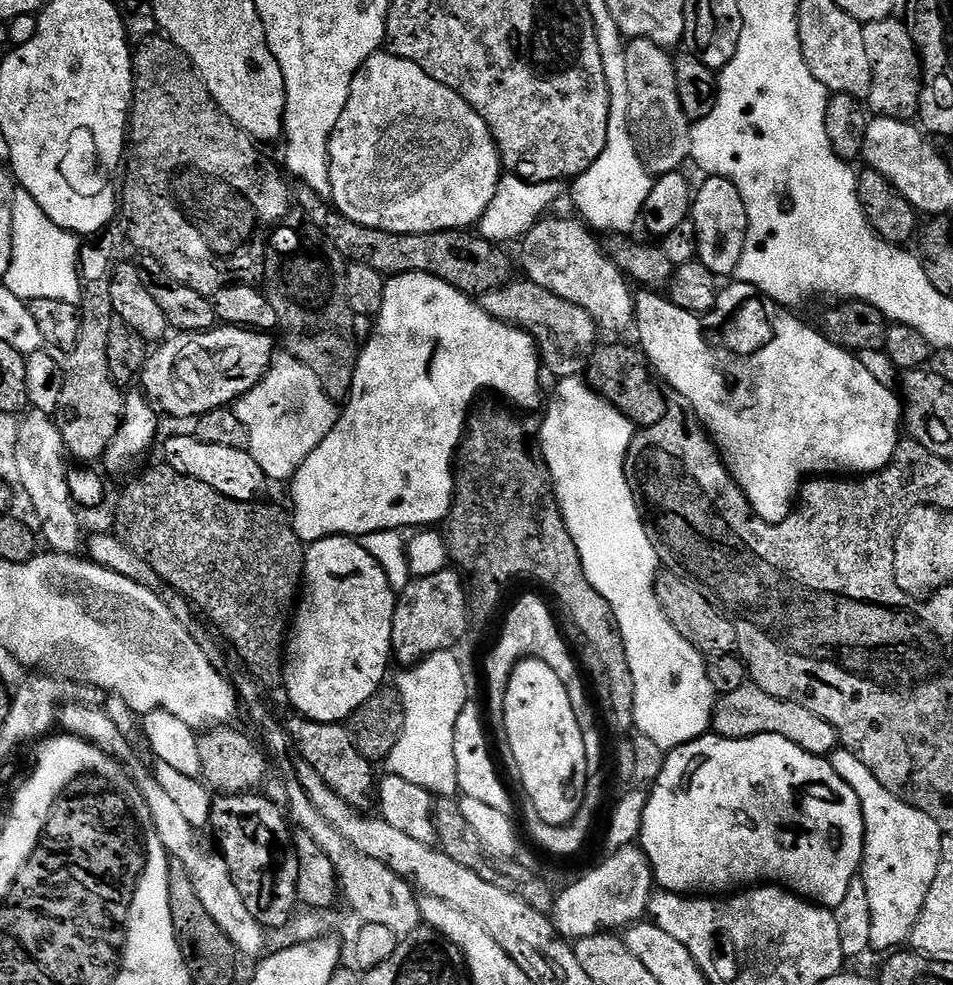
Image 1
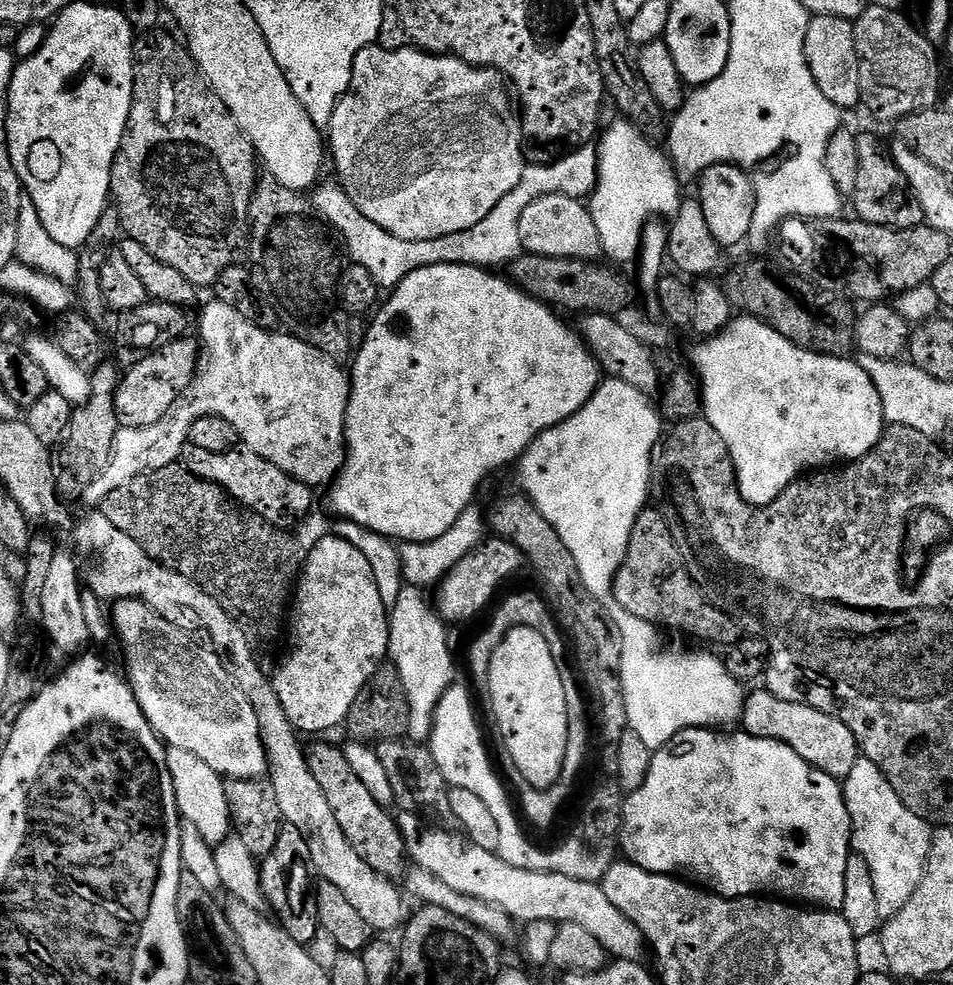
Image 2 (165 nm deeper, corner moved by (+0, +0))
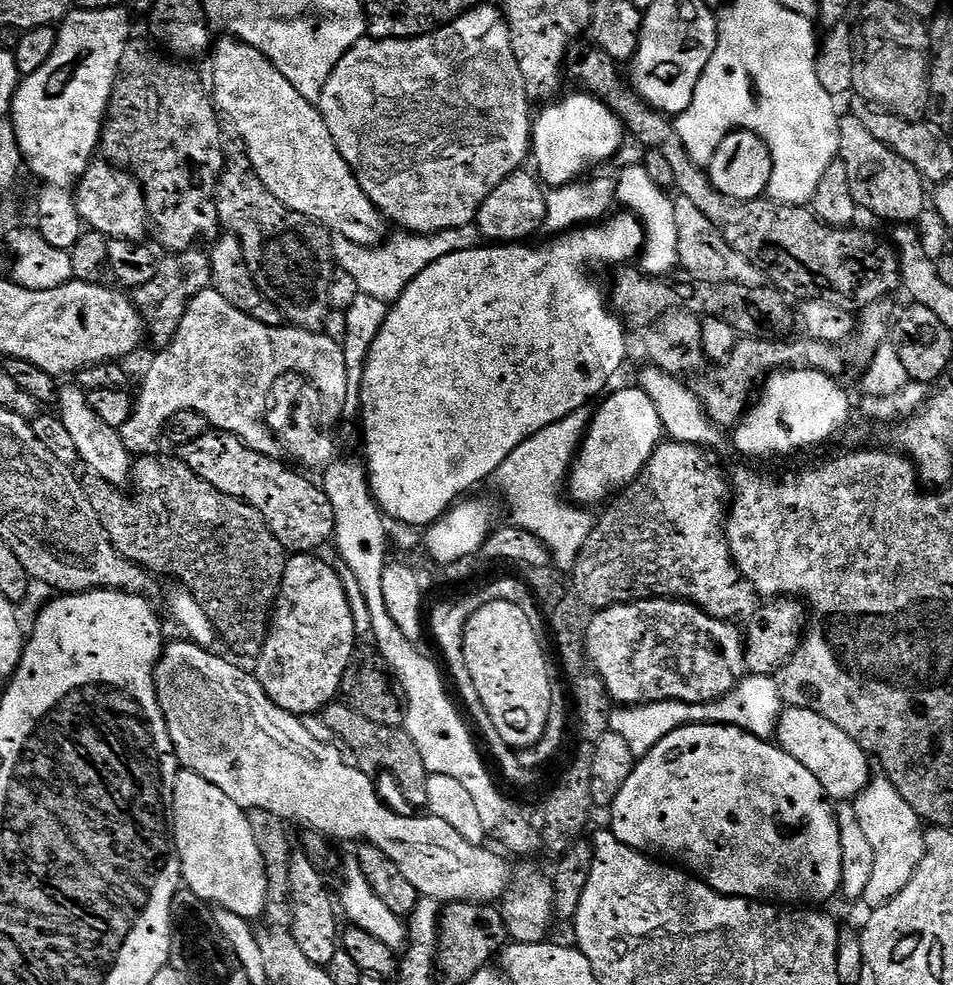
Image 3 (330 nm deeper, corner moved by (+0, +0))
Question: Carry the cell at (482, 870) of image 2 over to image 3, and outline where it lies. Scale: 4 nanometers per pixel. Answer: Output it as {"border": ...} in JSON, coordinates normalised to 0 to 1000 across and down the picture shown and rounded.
{"border":[[[189,648],[186,654],[177,653],[175,655],[174,665],[171,667],[170,673],[166,678],[166,702],[172,716],[172,726],[175,727],[177,732],[187,740],[187,746],[184,748],[185,757],[189,775],[196,783],[206,784],[225,798],[229,798],[229,802],[233,802],[233,806],[237,806],[237,810],[241,810],[250,819],[257,822],[279,822],[292,830],[296,830],[299,835],[312,832],[313,836],[323,837],[319,839],[339,847],[341,850],[347,851],[349,854],[352,854],[350,852],[374,853],[373,855],[397,859],[399,863],[405,866],[407,870],[416,876],[418,883],[422,883],[422,887],[426,887],[426,891],[430,891],[433,899],[441,905],[442,911],[463,916],[477,916],[481,914],[520,916],[534,905],[532,902],[537,897],[537,881],[523,866],[515,865],[512,859],[489,855],[489,851],[485,851],[485,847],[481,847],[481,843],[476,843],[476,839],[472,839],[472,835],[468,835],[464,830],[452,826],[444,826],[445,828],[423,828],[422,825],[414,824],[411,820],[406,820],[406,818],[403,817],[402,810],[395,805],[395,800],[390,797],[389,790],[381,784],[381,782],[383,783],[381,779],[378,779],[378,781],[373,780],[369,776],[364,776],[364,774],[361,773],[360,765],[352,759],[352,757],[354,757],[352,754],[340,754],[336,752],[329,745],[325,744],[324,741],[321,741],[321,737],[316,728],[307,727],[306,724],[298,721],[296,717],[288,714],[263,681],[255,682],[250,675],[242,674],[241,671],[234,670],[231,666],[226,666],[227,664],[226,661],[208,657],[208,655],[201,653],[201,651],[196,648]]]}

